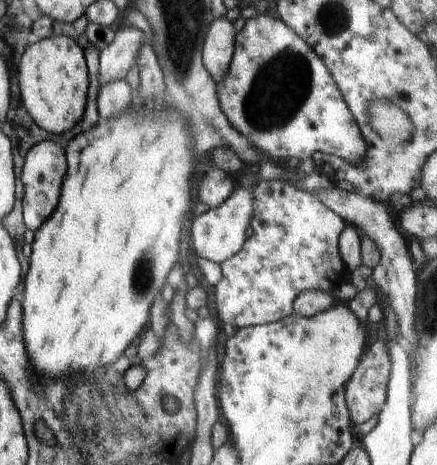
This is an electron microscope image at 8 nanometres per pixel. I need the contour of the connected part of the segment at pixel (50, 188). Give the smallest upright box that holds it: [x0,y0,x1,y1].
[21,141,67,232]

